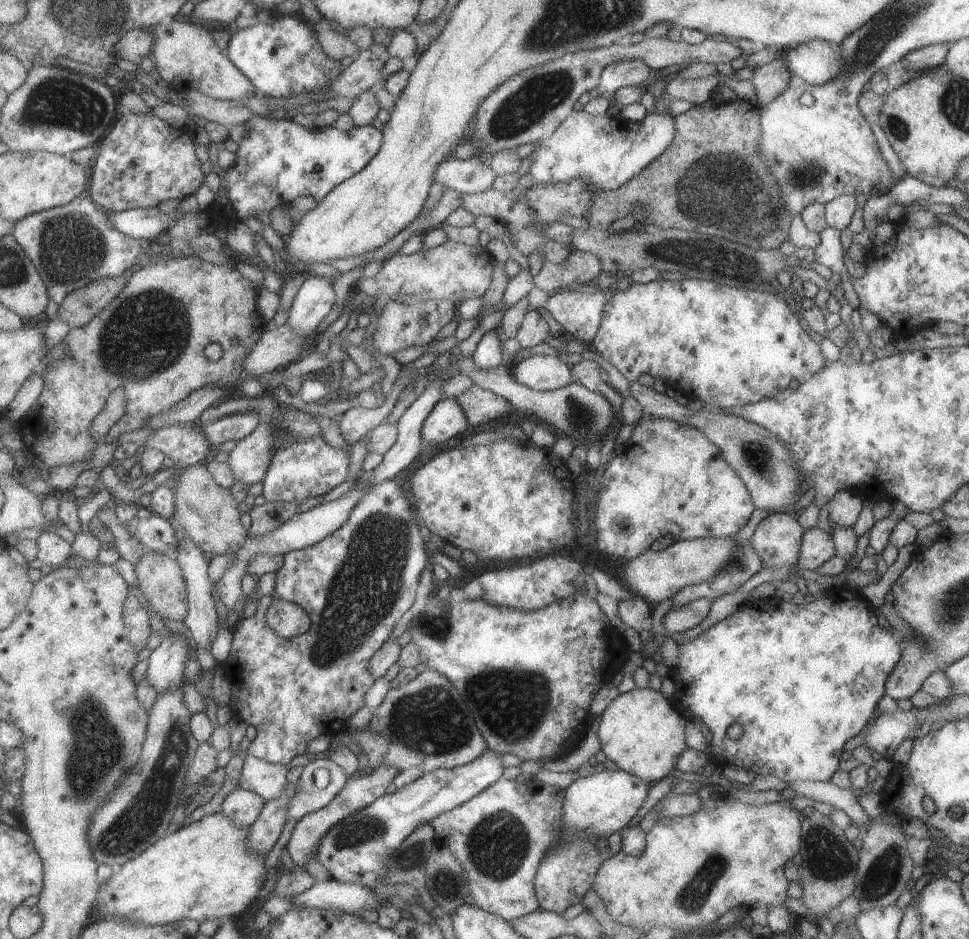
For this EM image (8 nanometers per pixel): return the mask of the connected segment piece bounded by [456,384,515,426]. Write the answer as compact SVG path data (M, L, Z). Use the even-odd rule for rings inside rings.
M475 384L471 390L461 393L456 399L461 403L473 426L497 420L497 418L515 411L511 403L504 397L489 389L477 387Z

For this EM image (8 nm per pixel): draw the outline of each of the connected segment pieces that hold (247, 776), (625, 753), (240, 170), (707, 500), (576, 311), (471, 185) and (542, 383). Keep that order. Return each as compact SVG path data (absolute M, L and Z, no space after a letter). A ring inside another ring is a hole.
M255 755L247 756L240 776L240 788L264 796L266 801L279 798L287 786L289 768L281 763L270 763Z
M634 688L617 695L605 708L596 736L600 749L617 768L653 785L675 769L679 755L688 748L683 737L686 718L686 714L659 691Z
M254 115L244 127L247 132L236 150L237 160L225 170L222 179L222 186L227 191L231 206L241 222L256 217L261 212L270 214L280 204L293 202L297 196L312 196L318 202L322 202L335 187L339 187L348 178L367 167L384 143L384 131L372 125L355 126L348 131L335 127L308 129L291 118Z
M649 415L642 416L633 425L631 436L623 444L621 453L612 456L611 461L604 468L604 474L600 484L601 488L597 497L595 522L590 527L591 532L597 538L597 550L601 552L601 555L607 554L607 556L625 558L625 560L643 554L643 552L650 548L651 543L659 537L670 536L673 542L702 539L705 537L732 537L745 526L754 509L745 485L741 482L737 473L727 464L720 450L705 435L702 435L700 430L697 430L695 427L677 424L674 420L668 418L655 418Z
M563 290L549 296L543 308L551 314L561 326L563 326L566 338L577 340L583 344L591 344L601 320L602 308L610 297L609 290L595 290L595 293L585 291Z
M473 154L470 159L449 158L441 163L435 181L462 194L480 193L492 188L495 177L494 170L487 163L481 162L477 154Z
M532 355L514 366L513 378L536 391L552 391L573 382L570 368L552 355Z

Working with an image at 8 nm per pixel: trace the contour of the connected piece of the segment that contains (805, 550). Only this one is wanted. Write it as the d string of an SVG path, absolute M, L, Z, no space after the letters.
M813 527L803 531L796 567L799 570L818 569L835 554L831 535L818 527Z

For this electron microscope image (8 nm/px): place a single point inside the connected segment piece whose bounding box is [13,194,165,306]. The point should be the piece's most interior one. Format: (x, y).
(73, 245)

